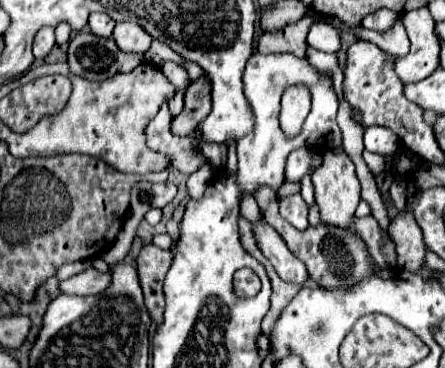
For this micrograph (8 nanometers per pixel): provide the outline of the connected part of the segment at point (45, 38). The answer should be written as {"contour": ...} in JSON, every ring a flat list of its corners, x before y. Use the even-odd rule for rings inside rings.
{"contour":[[45,26,43,30,37,32,33,40,33,56,35,58,45,58,51,52,53,46,55,46,55,30]]}

